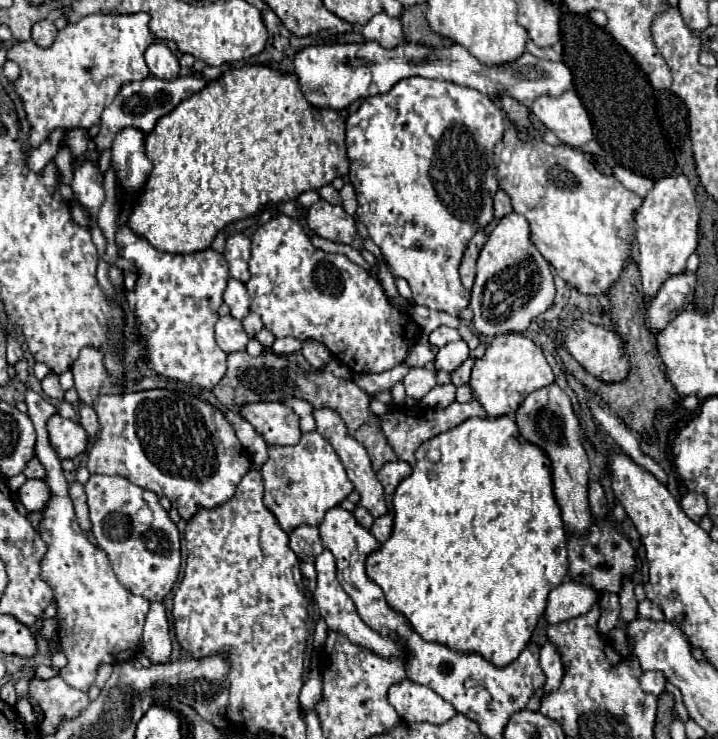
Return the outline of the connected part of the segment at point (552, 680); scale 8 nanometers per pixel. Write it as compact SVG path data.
M545 642L541 648L541 668L547 676L547 682L543 686L543 690L545 690L543 696L547 696L549 692L555 692L559 688L561 678L563 678L563 662L561 662L561 656L559 656L555 644L551 644L551 642Z

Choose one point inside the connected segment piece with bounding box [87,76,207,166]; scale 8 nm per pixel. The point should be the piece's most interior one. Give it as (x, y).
(140, 104)

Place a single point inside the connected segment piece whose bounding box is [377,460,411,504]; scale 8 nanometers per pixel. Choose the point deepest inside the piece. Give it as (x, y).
(392, 473)

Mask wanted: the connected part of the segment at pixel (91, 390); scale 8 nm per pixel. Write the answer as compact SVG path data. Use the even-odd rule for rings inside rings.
M85 346L79 352L79 358L71 366L75 376L75 390L79 392L79 398L87 404L93 404L99 396L101 384L107 376L107 370L103 366L103 352L93 346Z

